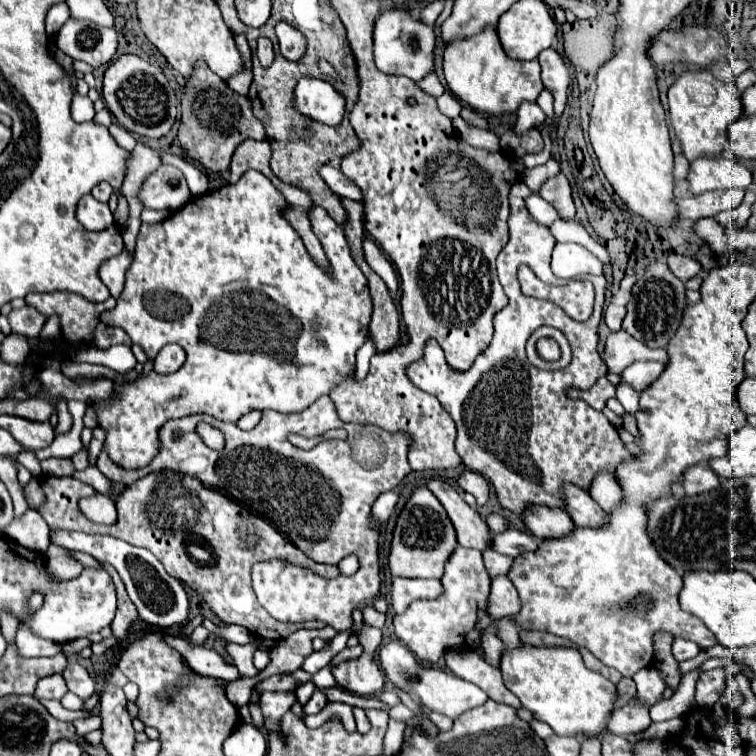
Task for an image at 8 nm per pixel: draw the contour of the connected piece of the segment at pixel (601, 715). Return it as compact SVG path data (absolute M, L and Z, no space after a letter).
M519 644L513 650L503 650L501 654L501 674L505 686L521 700L523 708L531 710L537 720L547 722L559 736L575 736L583 732L585 736L595 736L605 728L605 720L615 702L615 684L611 684L601 674L589 670L577 648L569 646L529 646Z

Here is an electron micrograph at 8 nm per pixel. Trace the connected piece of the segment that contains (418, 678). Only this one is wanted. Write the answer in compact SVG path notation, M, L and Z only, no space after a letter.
M397 640L383 644L379 648L379 652L377 652L377 660L379 660L379 668L383 670L385 678L395 688L419 698L419 702L423 704L425 710L445 714L451 720L457 720L463 712L467 712L467 710L471 710L475 706L481 706L481 704L485 704L489 700L489 696L477 684L471 684L471 682L447 673L445 670L435 670L435 668L423 666L413 656L413 652L407 646L403 646L401 642L397 642Z

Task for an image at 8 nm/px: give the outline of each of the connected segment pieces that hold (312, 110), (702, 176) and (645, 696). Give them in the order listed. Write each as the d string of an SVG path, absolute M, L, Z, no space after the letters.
M301 78L295 90L295 106L301 114L337 126L343 120L345 100L343 96L325 80L317 78Z
M697 158L691 162L687 184L691 194L703 194L717 188L749 188L751 172L727 158Z
M645 668L645 670L639 670L635 676L633 676L635 684L637 684L637 700L639 700L639 706L653 706L657 702L663 700L663 692L665 692L665 682L659 678L657 674L657 668Z

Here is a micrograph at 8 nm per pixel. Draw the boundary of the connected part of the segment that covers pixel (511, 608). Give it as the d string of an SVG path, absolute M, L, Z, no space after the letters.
M497 576L491 582L491 594L489 594L489 614L493 618L505 618L515 616L521 610L521 600L507 576Z

